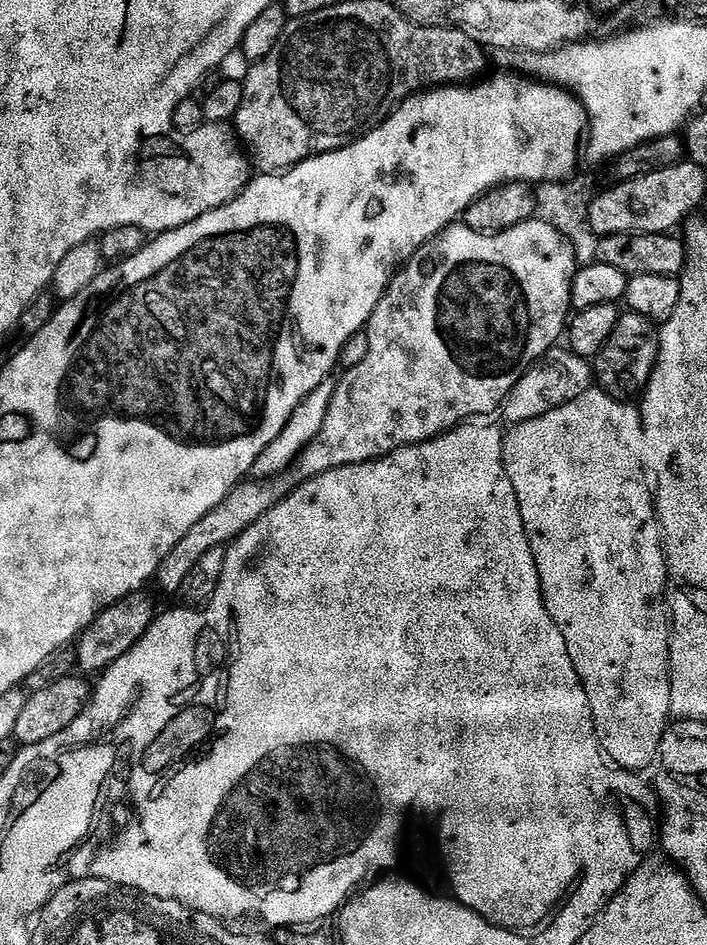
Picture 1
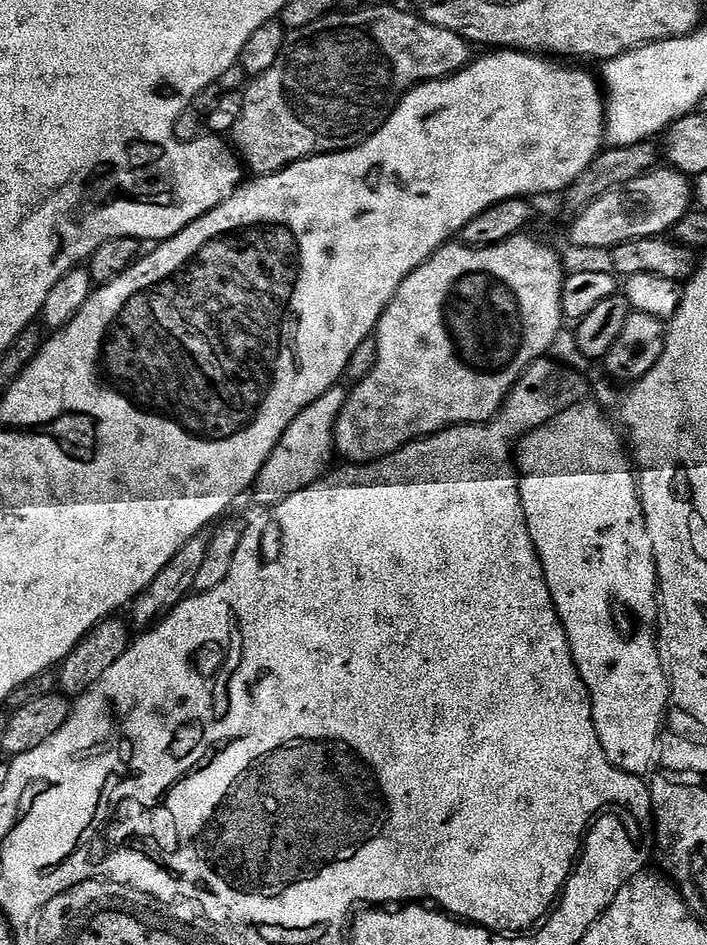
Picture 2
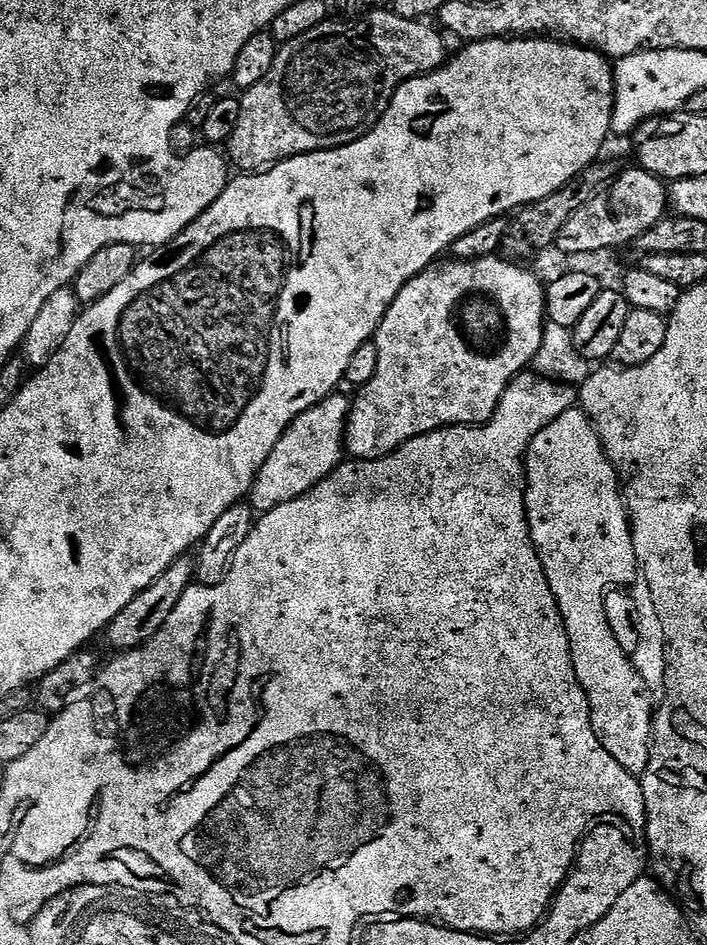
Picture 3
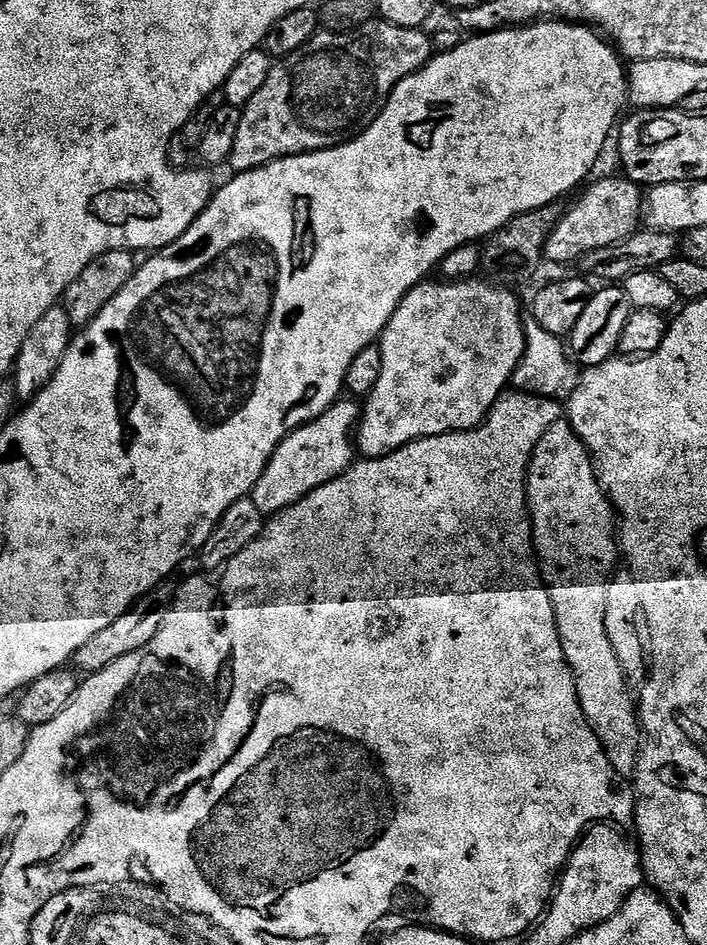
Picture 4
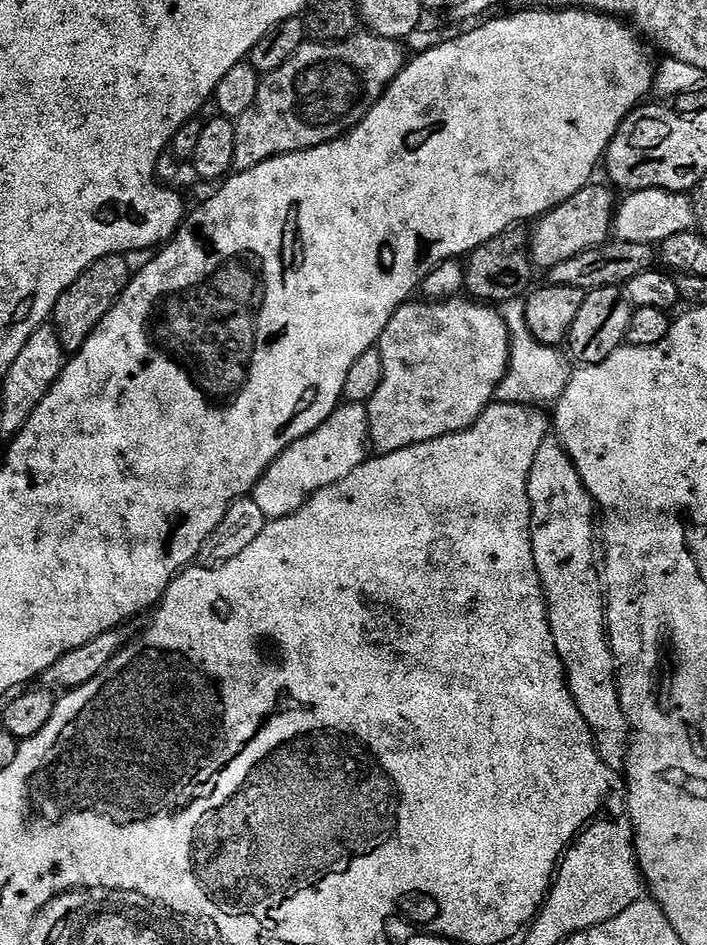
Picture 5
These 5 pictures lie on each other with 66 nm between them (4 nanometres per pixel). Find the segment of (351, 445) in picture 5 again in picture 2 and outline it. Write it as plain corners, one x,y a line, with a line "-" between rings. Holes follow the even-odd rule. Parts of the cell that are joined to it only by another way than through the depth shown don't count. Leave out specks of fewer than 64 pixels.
337,386
326,390
322,398
310,402
306,410
286,426
278,446
266,458
262,470
258,474
256,483
252,485
251,495
256,495
256,500
263,506
281,504
290,494
298,494
306,486
310,486
315,480
321,479
329,471
328,459
334,456
334,441
336,438
336,423
340,417
342,406
348,400
348,392
343,387

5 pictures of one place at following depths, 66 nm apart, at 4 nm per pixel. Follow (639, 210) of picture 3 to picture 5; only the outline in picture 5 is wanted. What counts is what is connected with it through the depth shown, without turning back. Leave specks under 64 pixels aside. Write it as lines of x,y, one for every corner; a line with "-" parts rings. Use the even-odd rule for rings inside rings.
589,183
537,221
534,226
537,227
533,227
529,241
531,262
537,269
553,268
569,258
574,258
575,254
584,253
609,241
612,217
618,200
617,197
614,198
615,191
609,185
606,187
596,183

